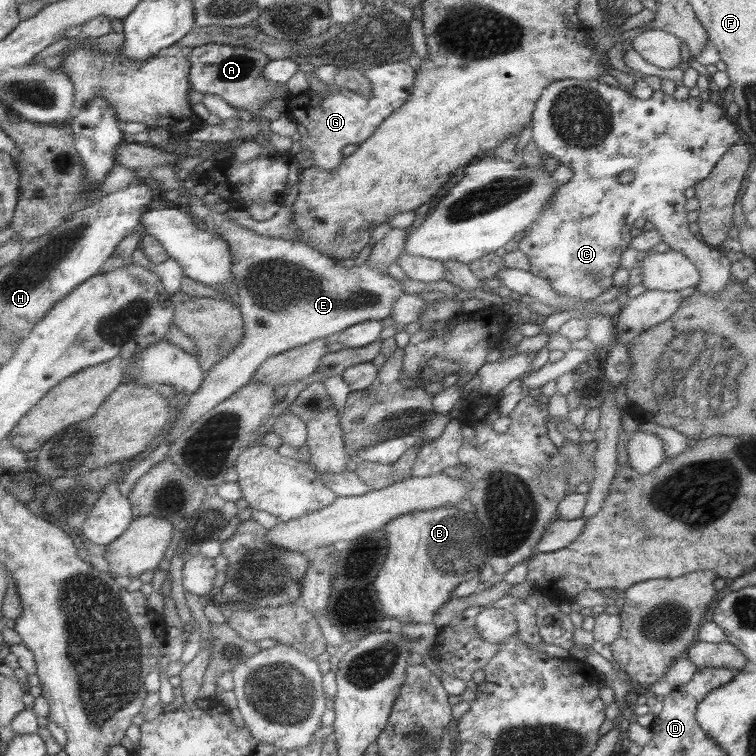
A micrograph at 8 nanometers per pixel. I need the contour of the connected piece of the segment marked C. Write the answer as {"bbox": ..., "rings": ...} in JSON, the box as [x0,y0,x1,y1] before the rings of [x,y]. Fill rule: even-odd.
{"bbox":[518,78,740,301],"rings":[[[565,78],[559,81],[551,82],[546,88],[541,92],[540,98],[536,103],[536,107],[532,116],[532,132],[533,132],[533,142],[536,144],[538,150],[542,153],[547,153],[551,158],[554,158],[560,162],[560,165],[570,168],[572,171],[572,178],[566,182],[566,185],[558,185],[558,191],[554,193],[551,202],[547,204],[544,212],[535,220],[529,228],[525,230],[525,237],[522,241],[518,242],[519,250],[522,250],[526,257],[530,260],[530,272],[534,276],[546,279],[551,288],[555,290],[560,296],[569,296],[570,298],[578,298],[579,300],[591,300],[594,301],[603,292],[607,292],[614,286],[613,276],[616,269],[620,268],[621,255],[624,250],[629,248],[629,243],[632,241],[630,236],[630,229],[634,222],[638,218],[646,218],[648,221],[654,224],[655,228],[661,232],[663,236],[663,241],[670,246],[675,252],[681,253],[686,256],[698,272],[700,273],[701,279],[697,284],[696,288],[700,292],[705,293],[721,293],[721,290],[732,281],[732,262],[728,260],[728,256],[724,255],[724,251],[718,247],[712,247],[705,244],[705,241],[696,234],[690,231],[688,227],[689,221],[686,219],[688,210],[686,209],[686,196],[684,192],[690,187],[695,187],[698,182],[705,180],[714,170],[716,164],[722,156],[734,146],[740,142],[740,132],[736,124],[735,119],[730,118],[727,112],[724,112],[717,103],[712,103],[710,101],[704,102],[700,97],[689,97],[683,100],[676,99],[672,95],[668,95],[661,90],[656,90],[649,99],[639,99],[632,95],[627,90],[622,90],[622,88],[616,86],[610,86],[598,79],[586,80],[586,79],[575,79],[575,78]],[[626,170],[632,171],[634,179],[628,184],[620,184],[618,178],[620,174]]]}

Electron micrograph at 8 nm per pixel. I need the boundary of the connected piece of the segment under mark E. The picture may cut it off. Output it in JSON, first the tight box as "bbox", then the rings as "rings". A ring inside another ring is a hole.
{"bbox":[149,163,404,442],"rings":[[[170,163],[153,166],[149,170],[152,175],[152,181],[149,182],[152,182],[154,185],[160,183],[162,186],[169,188],[170,191],[178,190],[180,199],[183,201],[183,207],[188,206],[191,208],[196,217],[203,219],[209,230],[218,232],[226,240],[226,243],[230,246],[230,253],[232,253],[231,273],[237,288],[236,299],[245,325],[239,345],[235,346],[233,351],[230,351],[209,371],[205,372],[200,390],[190,395],[190,400],[188,400],[184,408],[181,408],[167,436],[160,437],[160,442],[164,438],[169,438],[172,441],[180,438],[201,416],[210,412],[217,404],[230,399],[232,394],[235,394],[243,386],[251,382],[254,373],[268,357],[308,344],[313,340],[335,337],[337,333],[342,332],[345,328],[350,328],[350,326],[360,322],[383,320],[391,314],[393,302],[400,295],[404,294],[402,281],[394,279],[388,273],[383,274],[377,270],[365,268],[365,266],[354,266],[348,269],[341,262],[325,256],[301,241],[294,242],[284,238],[266,237],[238,226],[229,218],[226,212],[217,213],[212,211],[212,209],[206,207],[204,198],[191,196],[189,190],[184,187],[184,174],[179,173],[176,165]]]}

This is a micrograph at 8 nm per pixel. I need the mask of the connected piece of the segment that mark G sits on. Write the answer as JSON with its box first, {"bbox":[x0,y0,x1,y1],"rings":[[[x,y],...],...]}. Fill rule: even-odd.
{"bbox":[286,61,415,170],"rings":[[[392,61],[378,66],[370,67],[364,71],[365,77],[371,82],[371,95],[361,95],[350,89],[312,90],[302,93],[290,93],[286,96],[289,114],[295,114],[296,122],[308,129],[306,138],[297,137],[295,149],[312,153],[312,166],[318,170],[334,170],[343,160],[342,149],[347,145],[360,145],[373,136],[374,131],[389,118],[390,114],[404,104],[414,88],[415,67],[406,61]]]}

